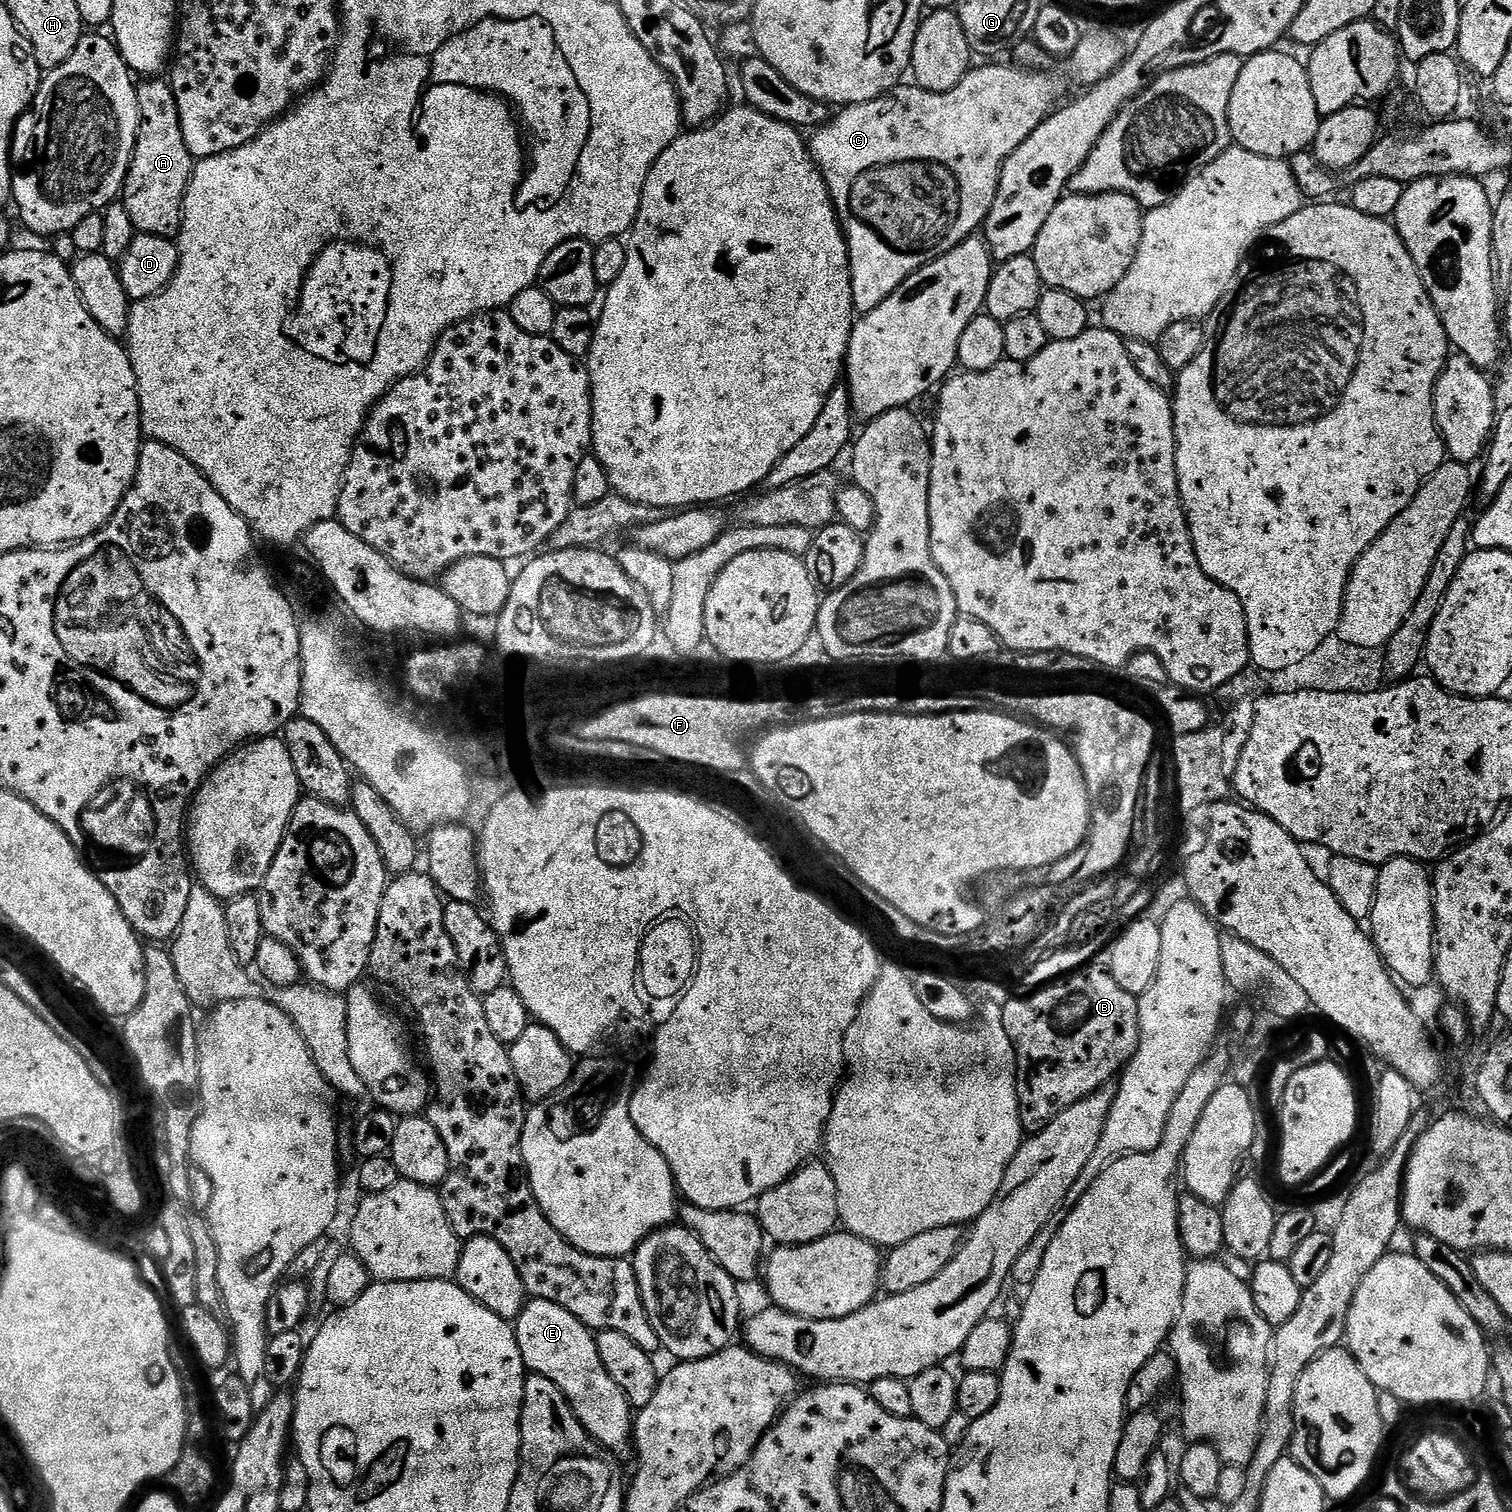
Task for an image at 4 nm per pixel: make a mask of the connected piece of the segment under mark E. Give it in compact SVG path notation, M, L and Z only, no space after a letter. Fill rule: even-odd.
M529 1299L514 1321L518 1346L529 1373L550 1378L570 1402L578 1422L592 1435L601 1449L629 1447L632 1439L634 1409L614 1382L598 1354L593 1329L574 1318L570 1310L549 1300Z

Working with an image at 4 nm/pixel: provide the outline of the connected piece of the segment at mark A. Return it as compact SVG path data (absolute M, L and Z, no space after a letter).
M148 78L137 87L138 110L140 111L140 129L136 135L136 149L128 167L128 176L124 179L122 202L132 219L137 233L145 232L155 236L175 237L180 231L180 218L184 207L184 195L192 177L194 158L190 150L186 150L186 142L182 138L182 126L178 118L178 106L172 93L171 83L160 78Z

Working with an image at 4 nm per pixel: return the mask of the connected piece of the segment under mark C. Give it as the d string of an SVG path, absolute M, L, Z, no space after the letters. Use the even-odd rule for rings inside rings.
M984 62L981 63L984 64L981 68L979 66L969 68L966 78L962 78L962 82L958 82L958 86L954 86L954 90L931 92L915 86L909 86L909 88L897 86L870 102L841 107L837 111L840 112L837 116L835 113L828 123L811 133L812 160L818 166L822 178L830 190L832 205L836 208L836 217L840 219L840 228L848 243L852 293L857 313L869 312L882 302L886 302L886 298L890 294L894 294L894 290L898 290L898 286L902 286L902 282L906 282L906 278L910 278L910 274L914 274L931 260L936 260L942 254L954 250L954 246L958 246L962 241L968 239L983 225L984 219L990 214L990 206L994 206L994 198L1000 181L1000 167L1004 165L1004 159L1010 154L1014 154L1014 150L1018 150L1018 146L1022 146L1022 142L1026 142L1026 138L1030 138L1030 134L1034 134L1034 130L1038 130L1041 122L1047 116L1052 115L1057 107L1056 84L1050 77L1039 76L1036 72L1027 72L1024 68L1015 68L1012 64L996 63L1000 62Z

